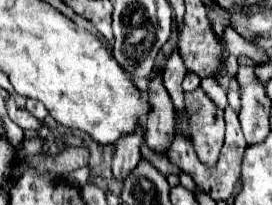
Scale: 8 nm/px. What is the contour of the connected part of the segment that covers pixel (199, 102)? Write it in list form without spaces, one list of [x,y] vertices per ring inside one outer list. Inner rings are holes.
[[[202,89],[184,93],[188,129],[192,129],[192,145],[198,159],[212,167],[218,161],[224,143],[224,111],[208,99]]]

